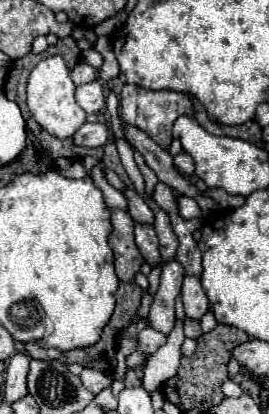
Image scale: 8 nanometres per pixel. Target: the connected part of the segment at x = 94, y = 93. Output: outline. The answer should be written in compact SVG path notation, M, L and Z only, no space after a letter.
M96 80L94 82L88 82L88 84L76 86L76 102L86 112L100 112L104 108L104 104L106 104L102 86Z

